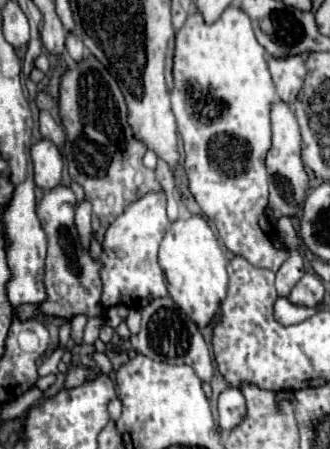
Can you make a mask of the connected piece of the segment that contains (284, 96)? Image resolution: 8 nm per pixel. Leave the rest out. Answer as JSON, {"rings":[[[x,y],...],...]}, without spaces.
{"rings":[[[301,54],[283,56],[283,58],[269,56],[269,72],[273,76],[273,84],[277,88],[279,98],[287,104],[293,104],[307,74],[303,56]]]}

